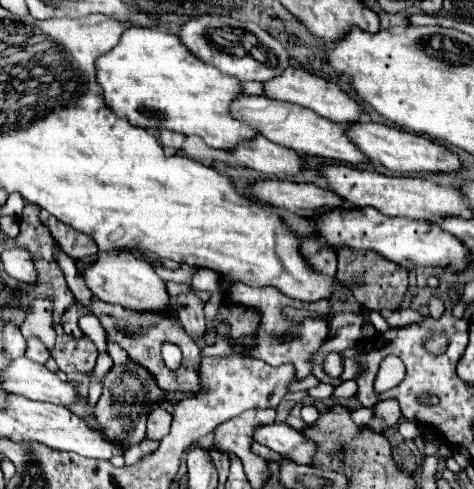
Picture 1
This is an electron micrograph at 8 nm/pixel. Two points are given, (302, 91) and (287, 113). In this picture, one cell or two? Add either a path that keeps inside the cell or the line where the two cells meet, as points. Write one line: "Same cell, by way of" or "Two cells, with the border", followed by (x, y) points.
Two cells, with the border (266, 95), (275, 100), (304, 106), (316, 112), (319, 116), (324, 116), (329, 118), (329, 120), (346, 125)

